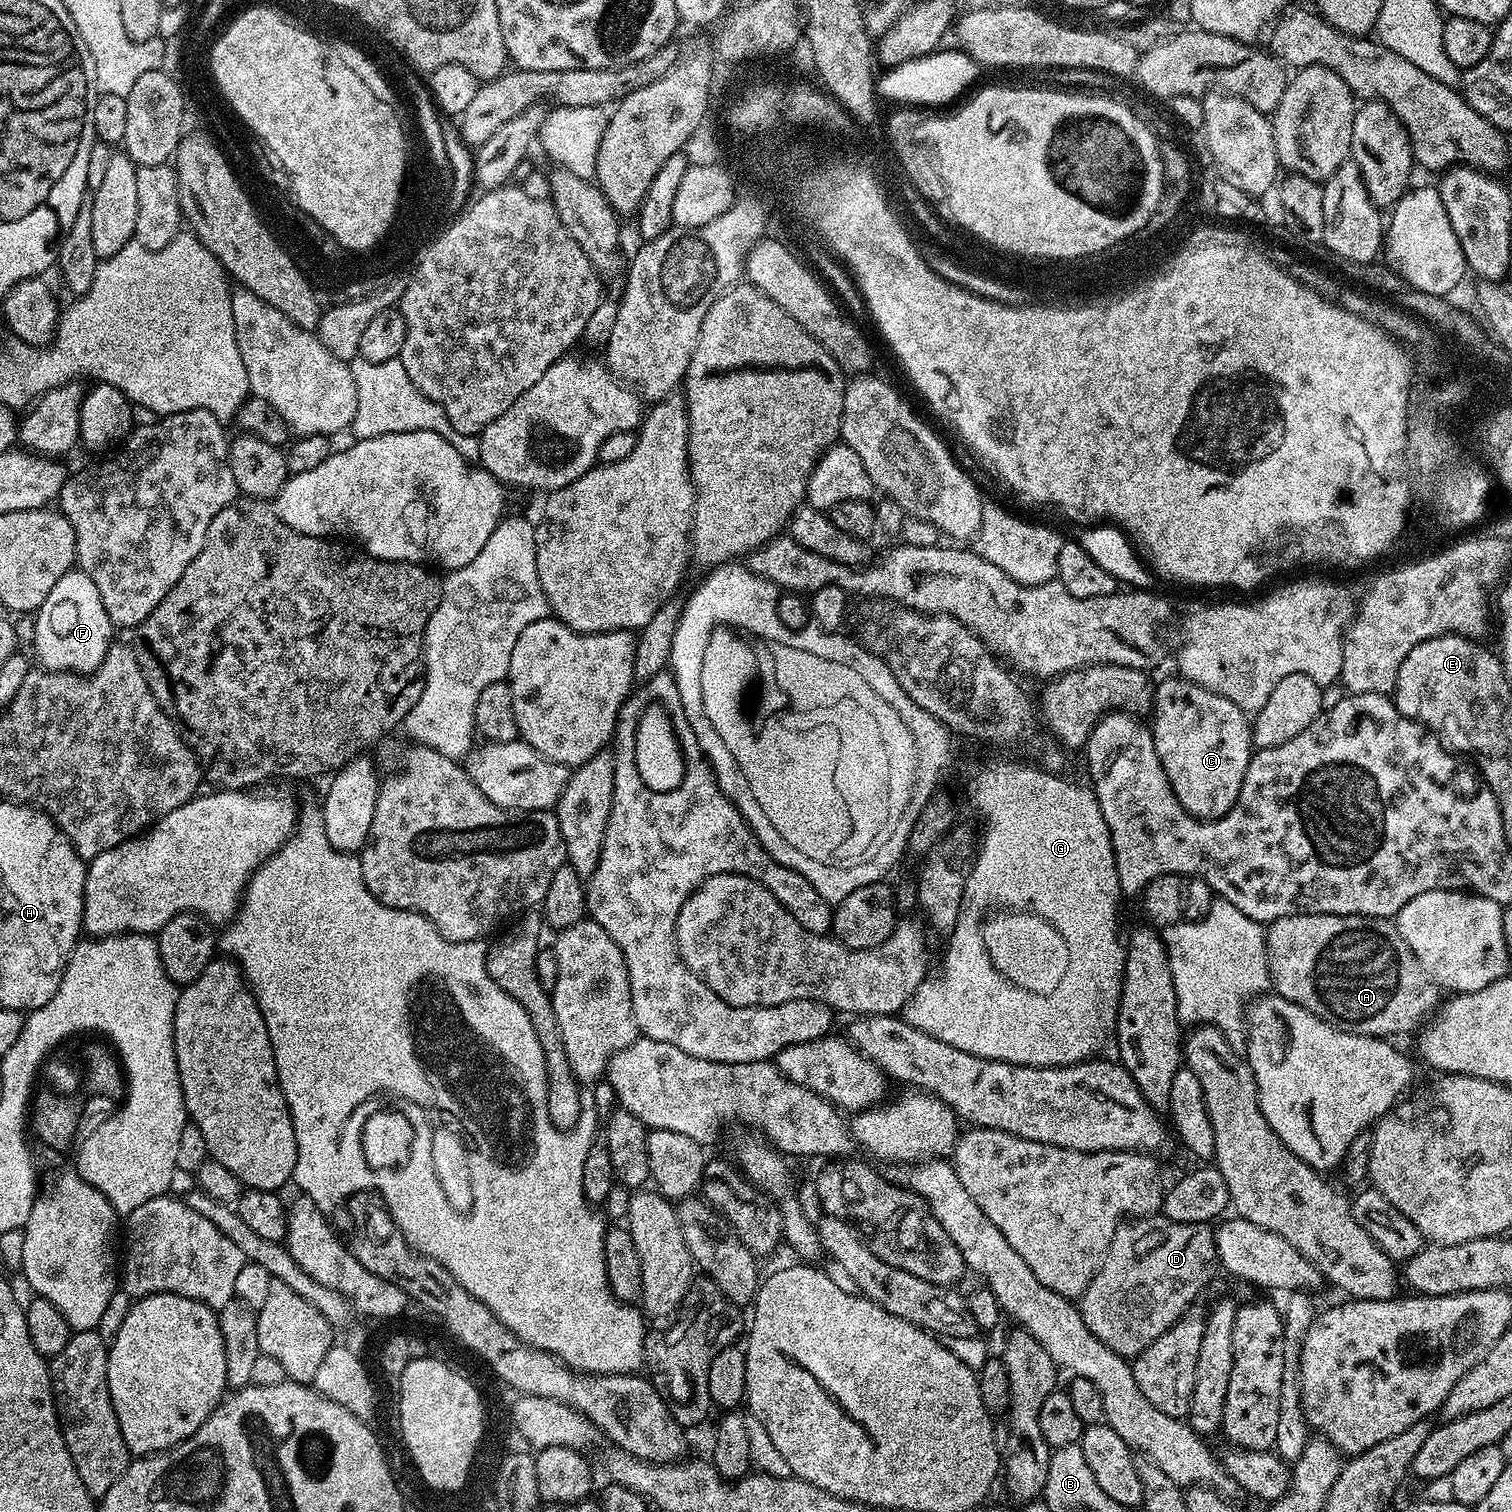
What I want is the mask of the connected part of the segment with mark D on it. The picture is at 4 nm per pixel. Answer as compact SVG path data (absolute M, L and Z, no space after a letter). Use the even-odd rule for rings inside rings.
M1162 1214L1123 1221L1116 1228L1090 1286L1079 1297L1078 1307L1083 1321L1103 1344L1124 1359L1133 1359L1172 1328L1195 1303L1194 1298L1216 1271L1217 1262L1215 1229L1209 1223L1176 1223Z

